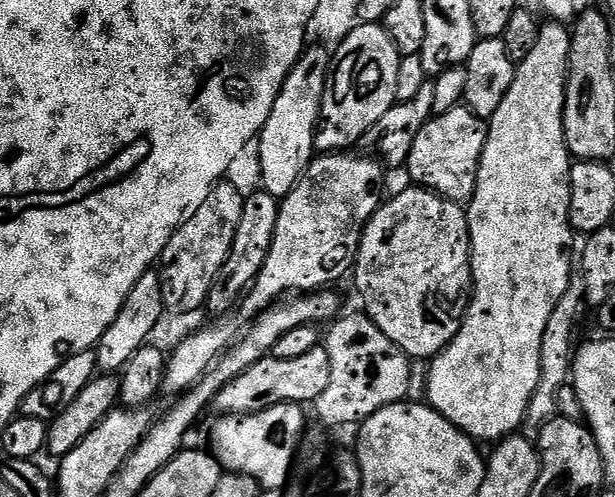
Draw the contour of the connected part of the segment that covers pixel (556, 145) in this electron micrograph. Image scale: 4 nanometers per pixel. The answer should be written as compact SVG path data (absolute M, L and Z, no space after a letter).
M547 22L540 27L539 37L536 44L533 45L533 51L525 59L518 61L513 86L509 86L509 94L505 94L501 106L497 106L495 113L489 117L487 141L479 163L475 197L465 208L469 238L471 239L473 291L469 297L467 313L463 315L463 324L459 328L458 334L447 343L446 348L438 356L430 361L427 370L426 403L476 442L484 442L483 440L498 442L506 436L516 435L524 427L529 410L529 398L533 398L533 390L537 390L537 382L541 378L541 338L545 338L545 325L549 322L549 314L553 314L553 306L557 306L557 302L561 302L561 298L571 281L571 254L573 251L571 236L573 237L573 229L567 215L569 214L569 194L571 193L569 174L571 173L573 157L567 150L565 134L563 133L563 107L567 93L567 63L569 62L570 49L571 33L566 23Z

